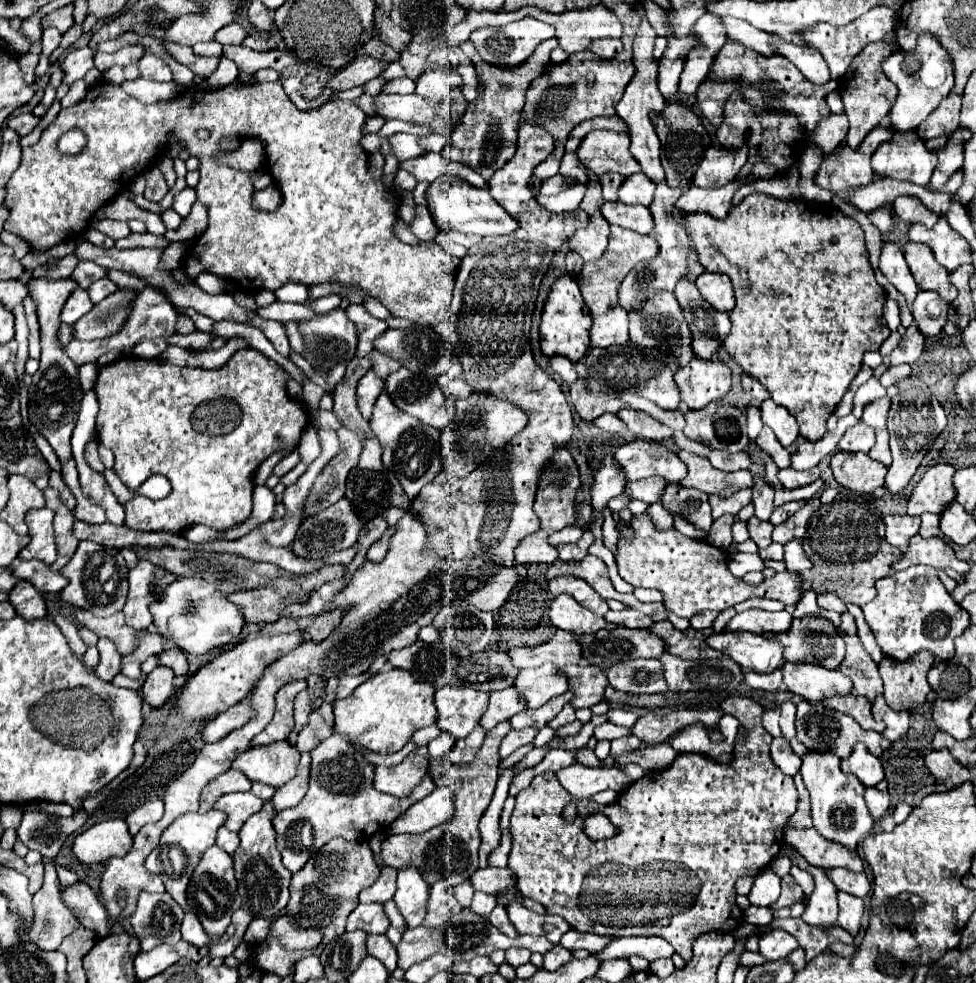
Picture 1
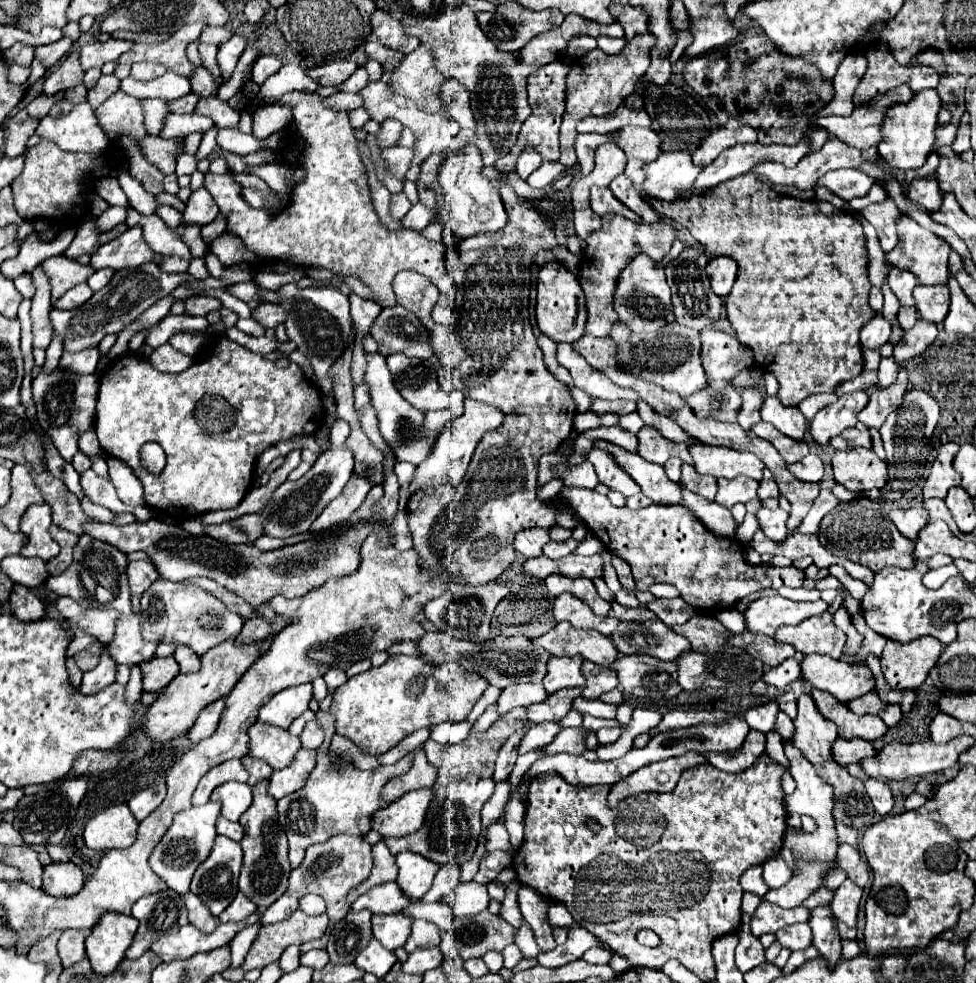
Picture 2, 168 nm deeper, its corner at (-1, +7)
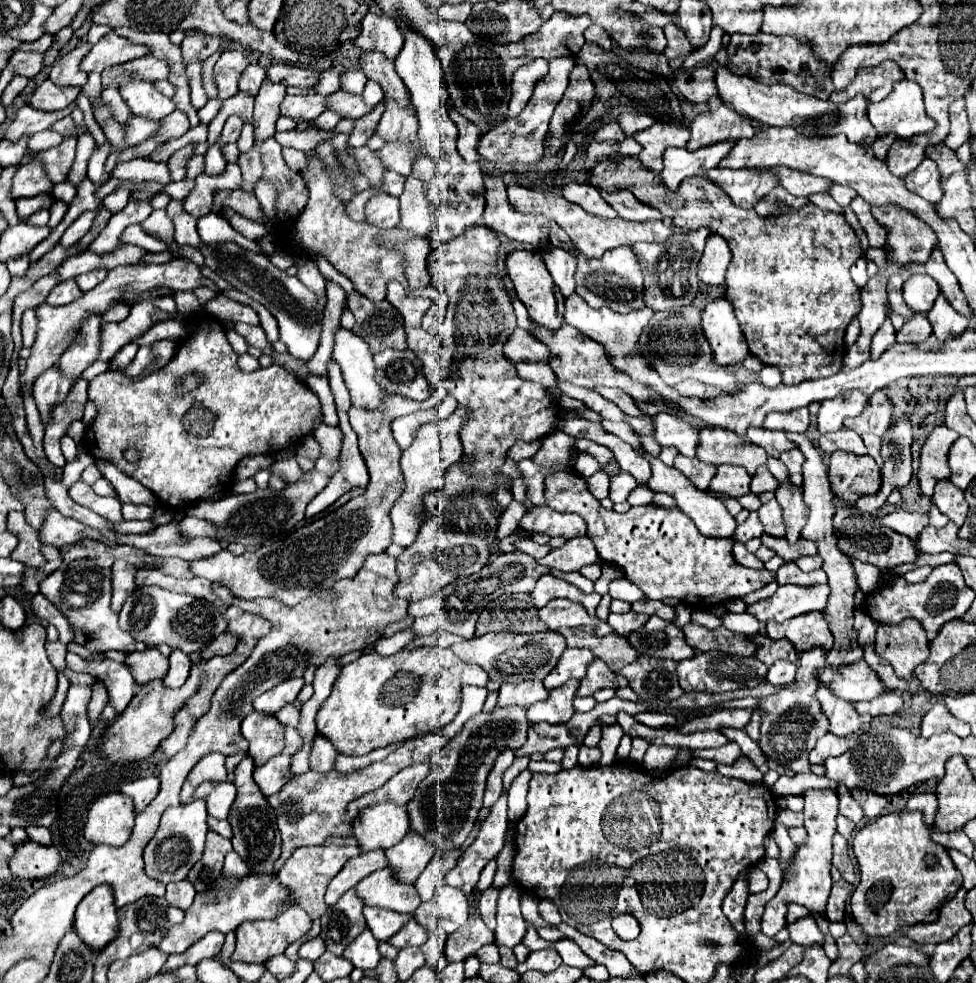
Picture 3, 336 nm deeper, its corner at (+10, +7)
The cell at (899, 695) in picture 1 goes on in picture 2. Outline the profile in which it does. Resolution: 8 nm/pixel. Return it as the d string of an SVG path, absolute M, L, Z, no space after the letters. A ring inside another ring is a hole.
M931 635L917 637L909 643L887 639L881 655L887 683L895 689L917 689L927 679L931 667L939 661L941 651L943 645Z

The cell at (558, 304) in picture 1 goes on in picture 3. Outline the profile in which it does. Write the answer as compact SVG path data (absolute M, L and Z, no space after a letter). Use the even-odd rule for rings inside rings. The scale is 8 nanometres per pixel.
M514 251L506 259L506 271L510 273L514 281L514 289L518 299L526 305L530 319L546 329L560 329L560 319L558 319L558 303L556 303L556 287L554 281L540 257L538 251Z

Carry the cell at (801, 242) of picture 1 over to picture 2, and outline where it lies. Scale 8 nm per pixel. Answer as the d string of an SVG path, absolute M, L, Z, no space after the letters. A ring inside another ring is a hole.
M753 173L723 181L703 195L693 193L687 201L657 199L651 207L689 229L709 257L729 255L737 261L737 281L725 297L727 317L735 337L753 349L755 365L773 373L781 383L777 397L783 405L799 405L813 393L833 391L835 385L857 377L863 371L859 331L875 315L875 311L867 303L871 283L867 277L863 227L849 211L837 209L827 201L803 201L779 195Z

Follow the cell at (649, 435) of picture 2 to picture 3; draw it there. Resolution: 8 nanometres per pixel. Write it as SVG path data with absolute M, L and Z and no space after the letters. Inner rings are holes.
M666 411L652 417L652 421L656 425L656 433L652 433L652 437L660 447L676 447L686 457L696 455L696 445L698 445L696 429L692 429L688 423L676 419Z

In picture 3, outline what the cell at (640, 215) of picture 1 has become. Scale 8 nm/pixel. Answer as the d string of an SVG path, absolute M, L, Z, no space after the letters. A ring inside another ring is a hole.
M568 183L568 185L564 185L562 195L564 195L568 201L580 205L584 211L592 213L592 215L598 215L598 217L604 217L604 219L614 219L614 217L618 217L616 209L614 209L612 205L608 205L608 203L604 201L604 197L600 195L600 191L598 191L596 187L592 187L592 185Z

